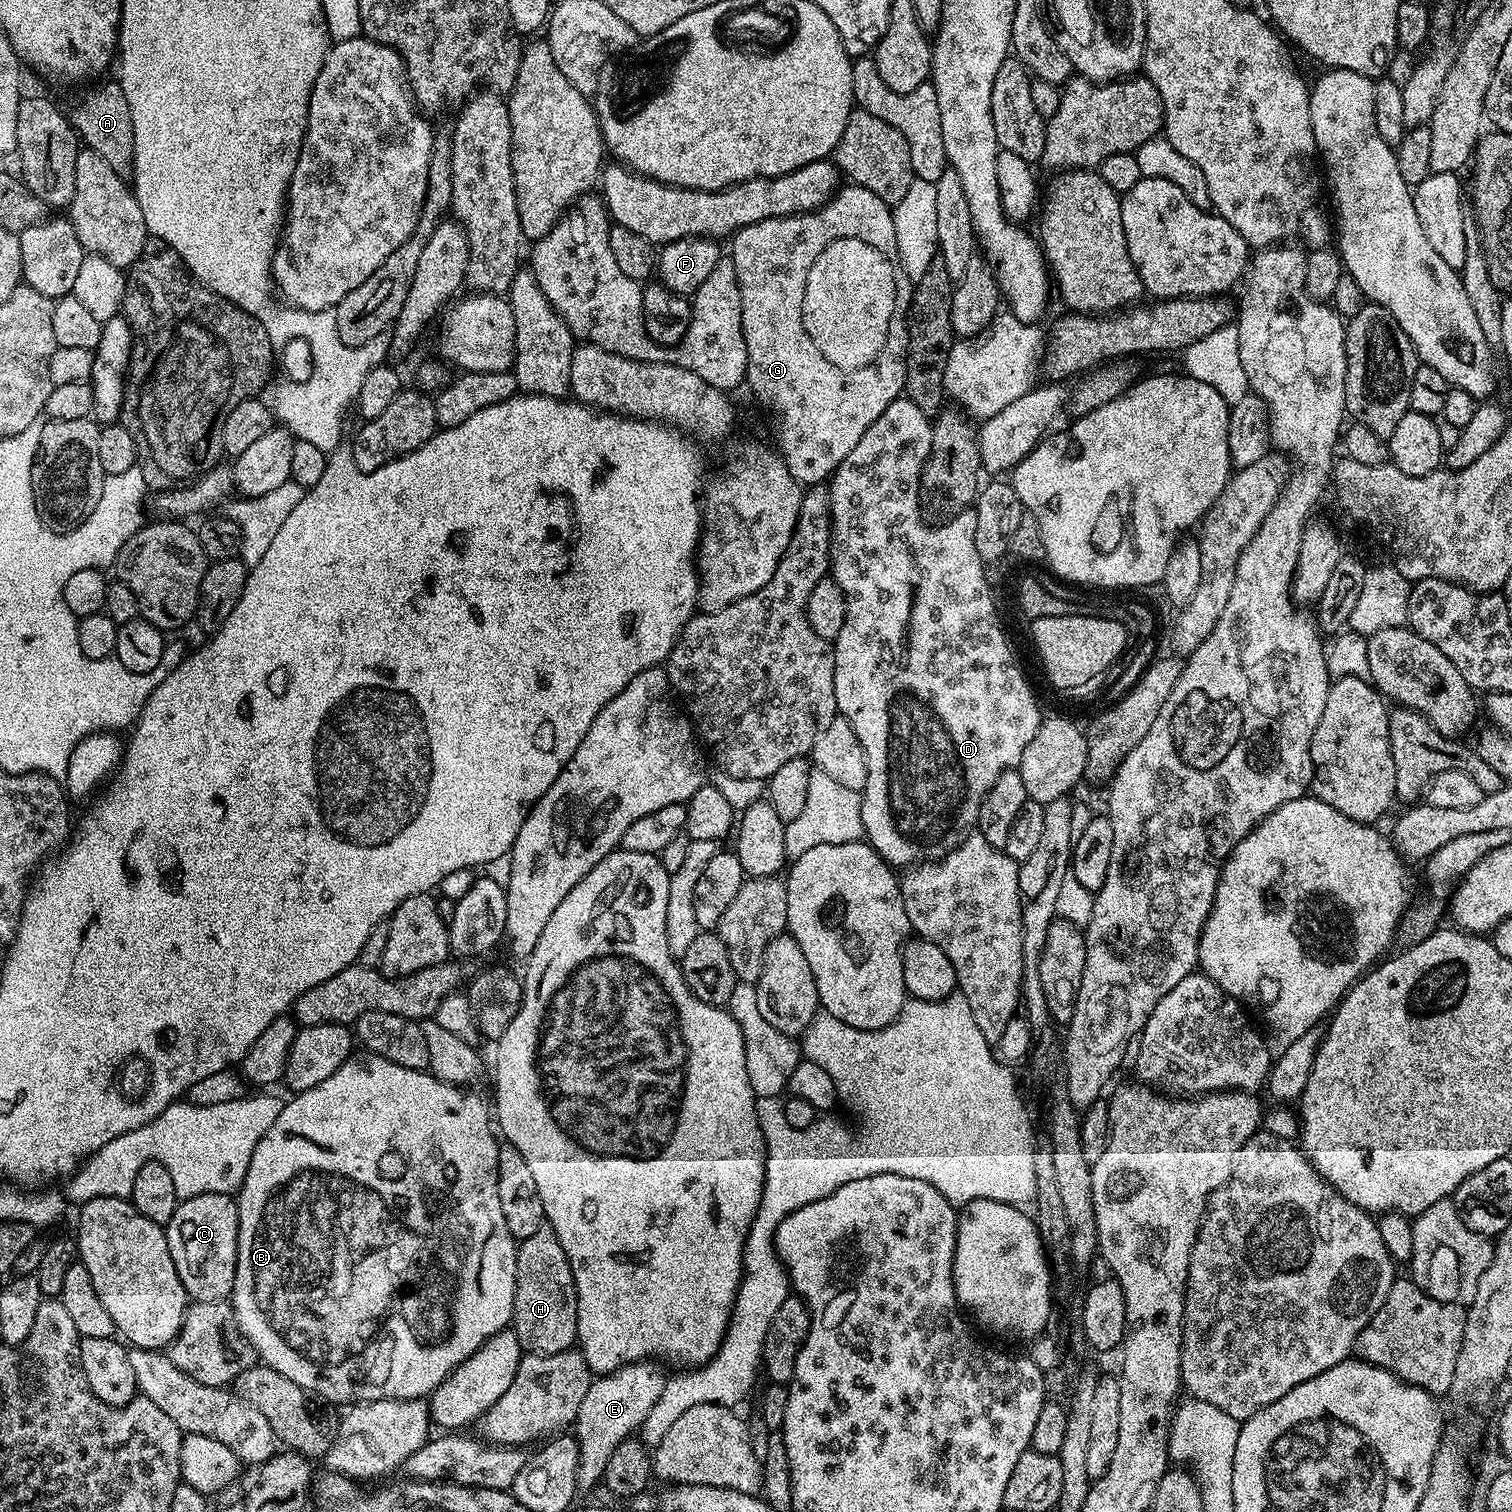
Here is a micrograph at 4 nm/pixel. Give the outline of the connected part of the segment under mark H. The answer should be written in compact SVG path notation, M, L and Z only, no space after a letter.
M548 1223L543 1224L530 1238L519 1241L516 1249L516 1289L511 1327L523 1351L545 1356L569 1351L577 1343L578 1298L574 1274L566 1254Z

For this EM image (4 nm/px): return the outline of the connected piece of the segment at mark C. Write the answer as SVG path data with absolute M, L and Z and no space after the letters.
M202 1194L189 1200L179 1201L174 1210L174 1218L170 1218L170 1222L166 1225L166 1231L168 1233L168 1245L170 1246L170 1258L174 1258L176 1273L189 1297L195 1302L228 1300L234 1290L234 1274L236 1273L236 1259L238 1258L238 1210L236 1209L236 1200L229 1194Z

